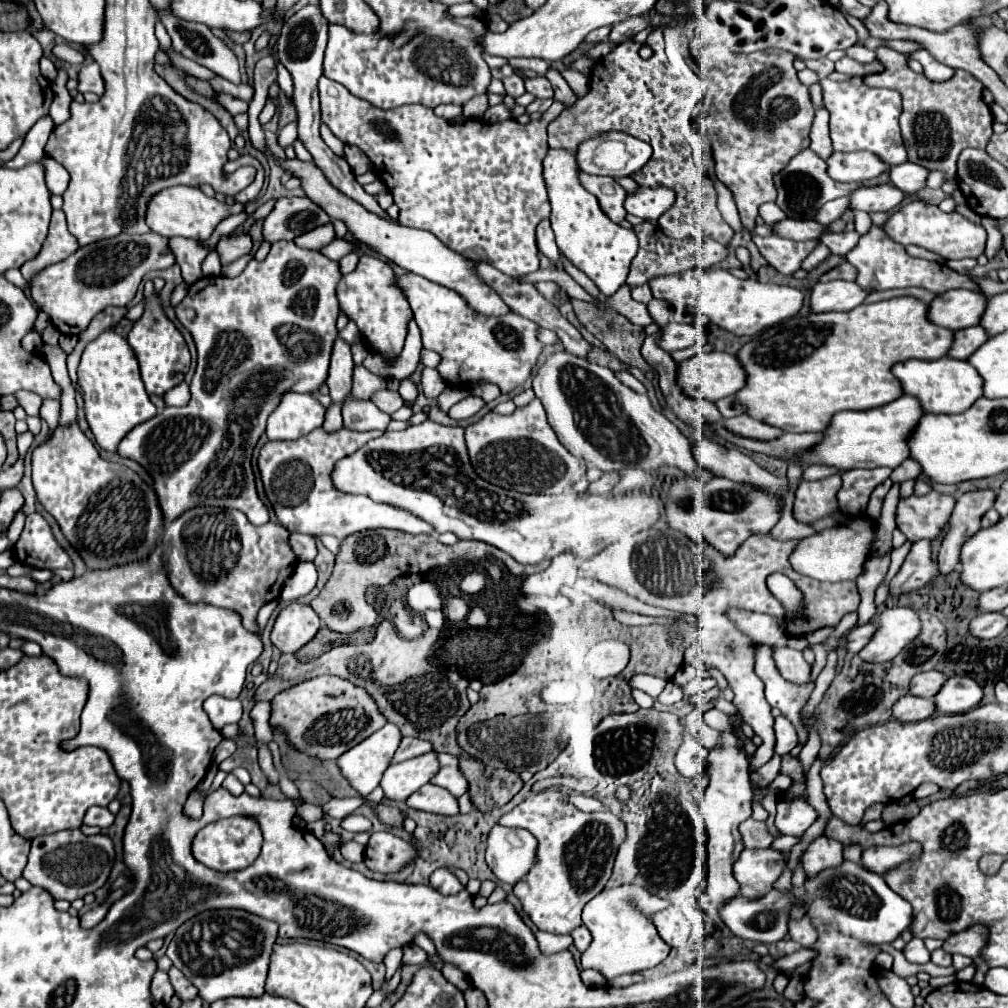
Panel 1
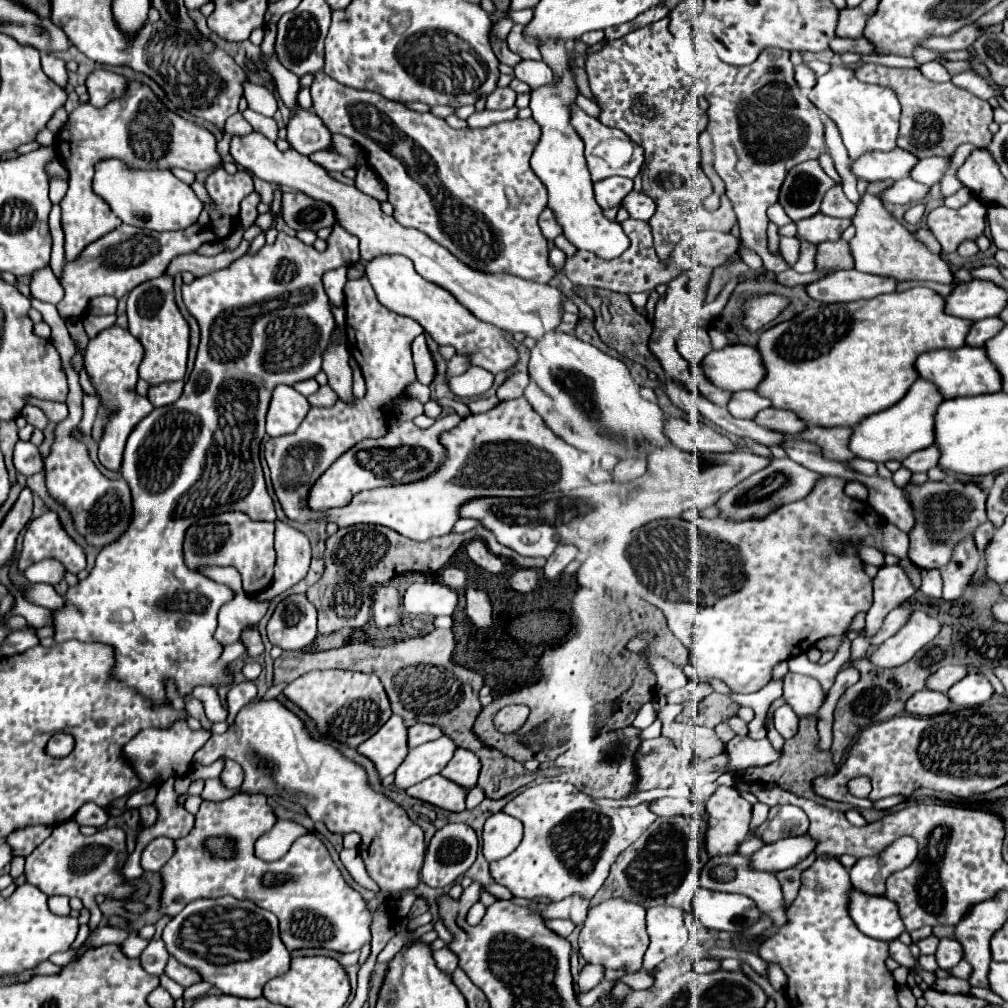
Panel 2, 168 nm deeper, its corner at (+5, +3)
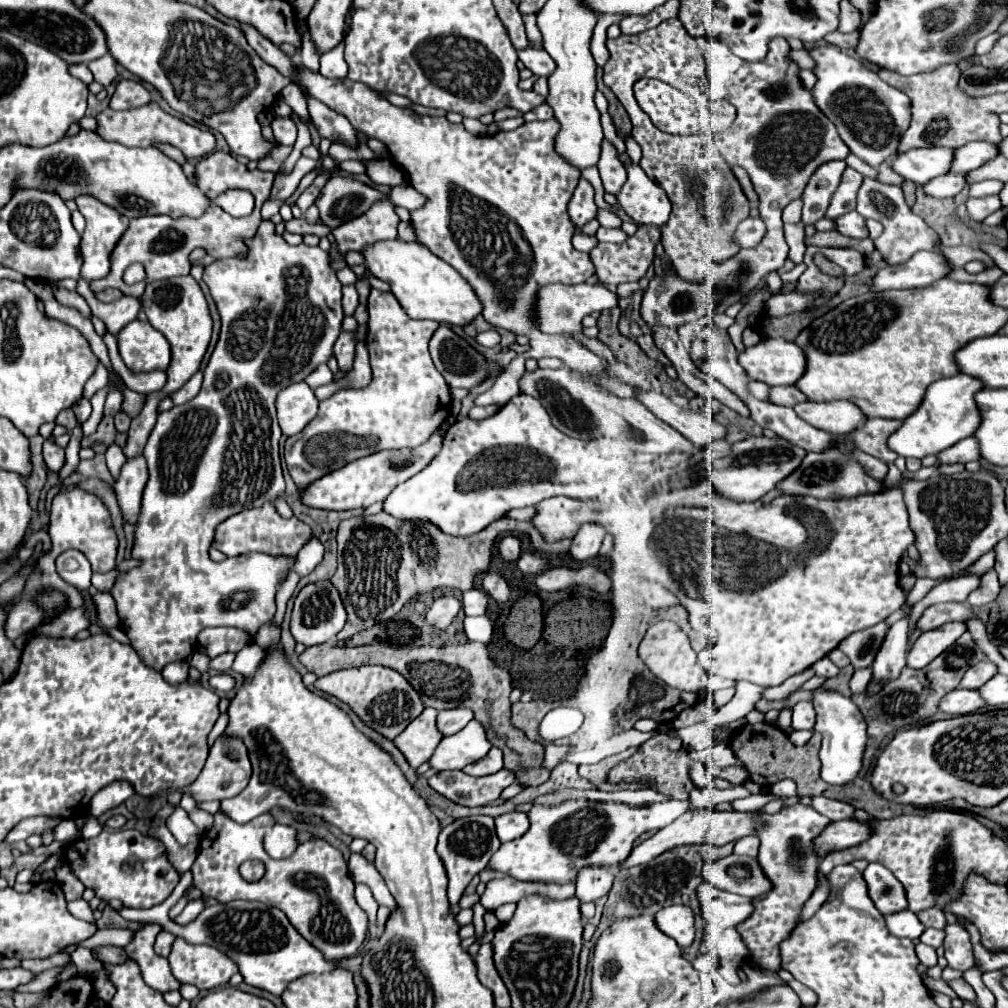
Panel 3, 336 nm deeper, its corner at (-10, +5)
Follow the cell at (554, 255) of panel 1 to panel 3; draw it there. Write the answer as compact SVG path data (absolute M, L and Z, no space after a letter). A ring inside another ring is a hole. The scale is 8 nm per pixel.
M581 177L577 189L575 189L575 193L573 193L573 197L571 197L569 205L567 205L569 219L577 229L583 227L585 223L589 223L597 213L597 205L593 201L593 195L595 195L595 191L593 191L591 183Z

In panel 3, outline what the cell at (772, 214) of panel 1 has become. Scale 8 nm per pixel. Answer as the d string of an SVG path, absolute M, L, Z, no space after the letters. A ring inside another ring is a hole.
M801 199L791 201L791 203L783 209L783 221L785 221L785 223L799 223L799 221L801 221Z

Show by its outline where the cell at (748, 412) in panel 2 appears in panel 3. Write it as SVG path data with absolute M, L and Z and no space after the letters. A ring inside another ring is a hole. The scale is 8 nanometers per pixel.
M785 385L785 387L771 387L769 391L769 401L775 405L785 405L785 407L793 407L801 401L805 401L803 393L799 393L799 389L795 389L793 385Z

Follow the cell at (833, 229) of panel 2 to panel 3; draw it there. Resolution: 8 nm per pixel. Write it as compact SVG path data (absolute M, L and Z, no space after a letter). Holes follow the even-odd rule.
M857 211L841 215L833 221L835 221L835 231L839 231L841 235L847 235L847 237L853 237L853 239L865 239L867 237L865 219Z

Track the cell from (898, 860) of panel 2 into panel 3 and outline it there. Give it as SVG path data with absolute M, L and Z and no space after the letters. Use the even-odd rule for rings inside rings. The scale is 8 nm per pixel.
M869 863L867 869L863 871L863 879L867 881L869 897L883 915L907 907L905 889L899 885L899 881L893 877L893 873L887 867L879 863Z

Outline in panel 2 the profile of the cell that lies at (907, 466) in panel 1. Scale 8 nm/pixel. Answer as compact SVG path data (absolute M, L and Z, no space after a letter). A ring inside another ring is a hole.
M932 445L928 449L916 451L910 457L906 457L902 465L908 467L912 473L918 473L918 471L928 471L932 467L938 467L938 459L940 459L940 449Z

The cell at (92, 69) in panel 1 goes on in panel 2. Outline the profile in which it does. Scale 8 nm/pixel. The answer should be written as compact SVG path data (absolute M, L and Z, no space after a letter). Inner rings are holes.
M98 69L86 81L90 103L94 107L108 105L112 99L118 99L120 95L124 95L126 85L128 85L128 81L122 75L112 73L108 69Z

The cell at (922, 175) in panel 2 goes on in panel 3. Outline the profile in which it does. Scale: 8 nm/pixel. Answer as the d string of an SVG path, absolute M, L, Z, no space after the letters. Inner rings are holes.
M967 143L959 149L955 149L953 161L951 161L951 173L969 173L971 169L977 169L983 165L983 161L989 161L991 157L997 155L997 145L995 143Z

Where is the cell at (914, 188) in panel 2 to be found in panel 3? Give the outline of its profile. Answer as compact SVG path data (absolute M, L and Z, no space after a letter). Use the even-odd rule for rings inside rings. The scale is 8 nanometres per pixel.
M945 173L923 185L923 191L935 199L945 199L945 197L955 197L963 187L965 187L965 175Z

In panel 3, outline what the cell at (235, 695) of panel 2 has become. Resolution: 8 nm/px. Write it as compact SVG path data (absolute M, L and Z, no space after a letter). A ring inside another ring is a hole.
M251 642L251 644L247 644L236 654L232 669L234 671L240 671L241 674L247 675L248 678L252 678L264 656L265 651L255 642Z

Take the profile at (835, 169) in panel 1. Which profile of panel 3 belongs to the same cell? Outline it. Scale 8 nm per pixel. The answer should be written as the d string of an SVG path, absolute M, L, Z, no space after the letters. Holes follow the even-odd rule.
M911 149L907 153L897 153L891 161L891 169L903 179L923 185L937 175L945 175L949 171L951 157L951 149Z

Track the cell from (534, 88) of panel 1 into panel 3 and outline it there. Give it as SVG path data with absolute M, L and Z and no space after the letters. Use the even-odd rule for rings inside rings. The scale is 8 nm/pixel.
M527 47L527 49L519 51L519 59L525 63L525 67L529 71L533 71L535 77L549 77L557 69L551 55L547 51L543 51L543 49Z

